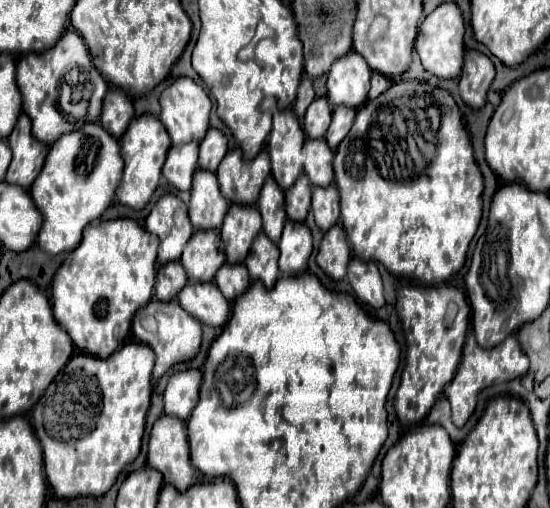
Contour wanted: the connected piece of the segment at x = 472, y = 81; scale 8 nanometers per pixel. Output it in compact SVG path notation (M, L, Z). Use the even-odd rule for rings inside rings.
M466 50L460 74L460 96L472 108L486 104L486 92L494 80L494 64L478 50Z

